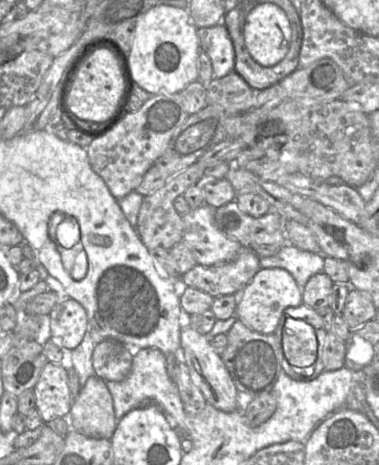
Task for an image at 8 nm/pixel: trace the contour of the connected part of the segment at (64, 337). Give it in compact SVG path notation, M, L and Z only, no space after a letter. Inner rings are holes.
M66 295L60 298L49 313L51 337L62 347L75 349L89 329L84 307Z

